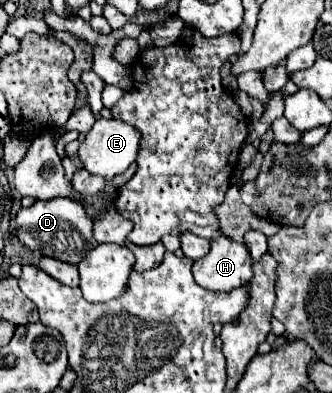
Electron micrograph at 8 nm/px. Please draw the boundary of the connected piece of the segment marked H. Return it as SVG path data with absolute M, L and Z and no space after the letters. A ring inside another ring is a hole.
M219 234L211 240L211 250L193 264L193 276L199 286L215 292L229 292L239 286L247 286L251 270L251 254L245 244L233 242Z

